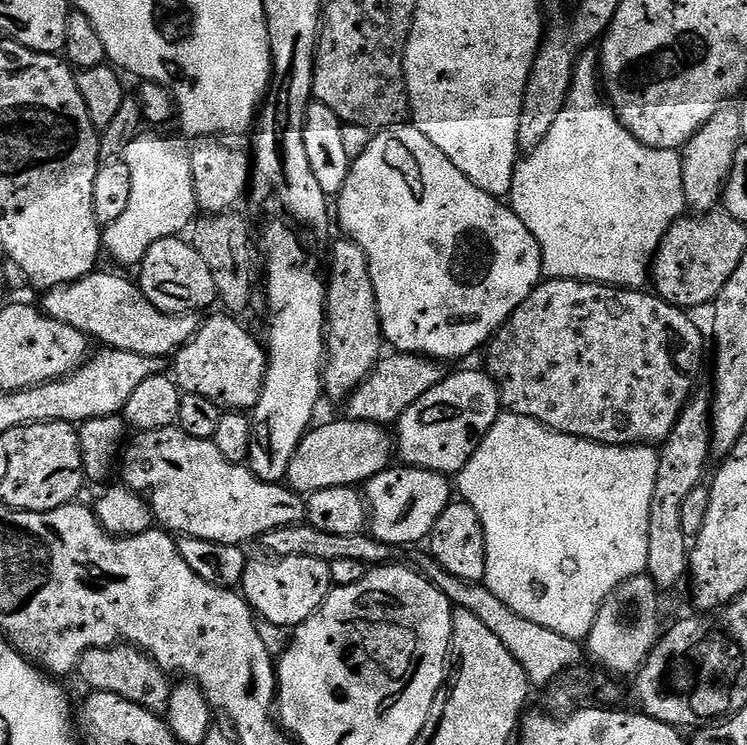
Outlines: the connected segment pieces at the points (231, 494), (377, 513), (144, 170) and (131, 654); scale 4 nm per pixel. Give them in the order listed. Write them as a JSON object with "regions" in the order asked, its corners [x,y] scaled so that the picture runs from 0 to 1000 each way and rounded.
{"regions":[[[[236,572],[218,574],[217,577],[206,577],[205,580],[189,580],[178,584],[178,587],[178,591],[175,587],[175,589],[170,592],[169,600],[163,607],[163,623],[166,617],[165,654],[191,666],[193,672],[195,672],[203,682],[207,702],[213,705],[216,710],[224,711],[226,715],[240,717],[241,719],[253,719],[254,722],[270,722],[276,728],[286,728],[288,730],[320,730],[327,733],[331,732],[331,725],[347,726],[361,711],[372,711],[378,706],[399,703],[408,697],[410,671],[403,662],[392,660],[390,655],[382,652],[379,648],[359,650],[353,644],[345,643],[344,639],[337,635],[336,628],[327,623],[308,621],[303,615],[297,615],[297,609],[292,609],[292,599],[285,596],[281,591],[254,588]]],[[[522,626],[486,651],[485,664],[493,683],[495,717],[526,733],[572,726],[581,711],[581,701],[592,695],[592,685],[606,675],[608,650],[598,639],[581,631]]],[[[186,179],[163,212],[174,230],[173,275],[157,297],[135,310],[135,332],[158,353],[179,360],[193,349],[195,336],[206,325],[245,315],[261,299],[266,279],[260,263],[254,207],[238,204],[230,189],[209,180]]],[[[170,862],[151,864],[149,870],[122,870],[102,890],[100,906],[108,907],[122,928],[158,932],[169,937],[169,942],[179,942],[202,956],[224,957],[232,921],[226,903],[217,901],[194,875]]]]}

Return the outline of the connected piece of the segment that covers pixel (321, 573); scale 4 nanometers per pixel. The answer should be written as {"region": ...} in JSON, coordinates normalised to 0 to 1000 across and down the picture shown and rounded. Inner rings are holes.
{"region":[[[376,746],[369,750],[353,749],[359,752],[339,750],[327,766],[327,774],[321,783],[324,799],[332,807],[339,823],[349,834],[365,836],[369,840],[380,842],[387,846],[395,846],[402,839],[411,835],[424,819],[431,813],[431,808],[442,799],[446,792],[444,783],[444,758],[426,749],[388,749]]]}

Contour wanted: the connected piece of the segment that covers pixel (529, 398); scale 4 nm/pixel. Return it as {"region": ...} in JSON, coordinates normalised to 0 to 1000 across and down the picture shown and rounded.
{"region":[[[730,374],[683,421],[683,427],[663,451],[653,458],[653,490],[651,498],[669,525],[671,544],[684,557],[708,558],[738,574],[740,580],[755,580],[759,585],[772,585],[795,596],[827,596],[831,599],[884,599],[893,591],[897,577],[908,566],[913,550],[921,544],[933,519],[932,509],[937,505],[937,493],[942,489],[942,451],[937,440],[925,430],[922,420],[914,413],[904,413],[885,403],[882,397],[867,389],[847,389],[845,387],[822,387],[817,381],[795,381],[779,376]]]}

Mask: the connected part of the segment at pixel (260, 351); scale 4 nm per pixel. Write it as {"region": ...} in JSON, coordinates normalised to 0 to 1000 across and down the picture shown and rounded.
{"region":[[[299,423],[284,424],[269,434],[257,458],[234,474],[228,499],[242,528],[270,529],[270,534],[281,534],[296,550],[331,554],[341,549],[345,534],[351,534],[359,474],[355,463],[349,458],[347,462],[316,431],[320,428],[315,423]]]}

